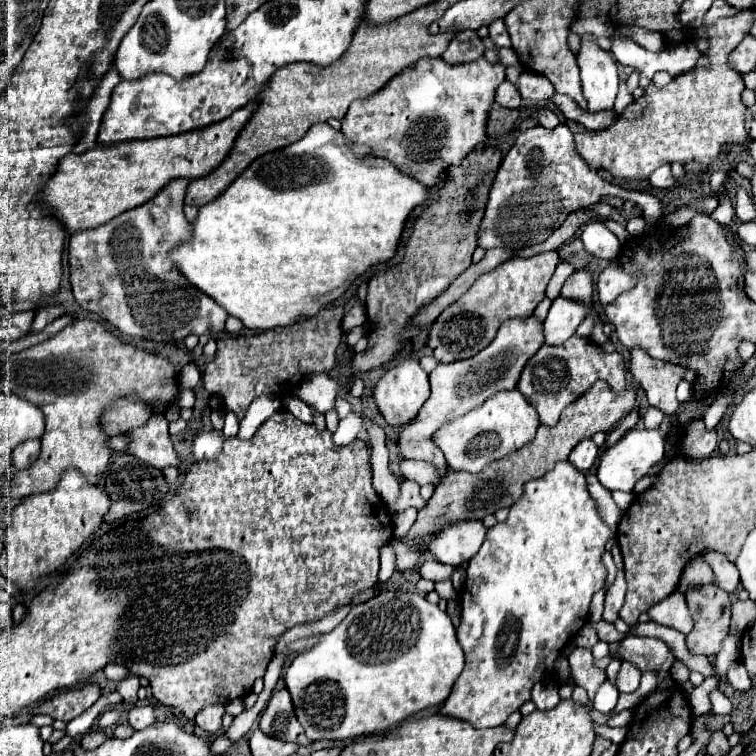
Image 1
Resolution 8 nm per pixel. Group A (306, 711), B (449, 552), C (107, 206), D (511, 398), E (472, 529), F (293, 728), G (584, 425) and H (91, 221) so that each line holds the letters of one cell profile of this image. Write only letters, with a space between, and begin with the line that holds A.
A
B E
C H
D
F
G

